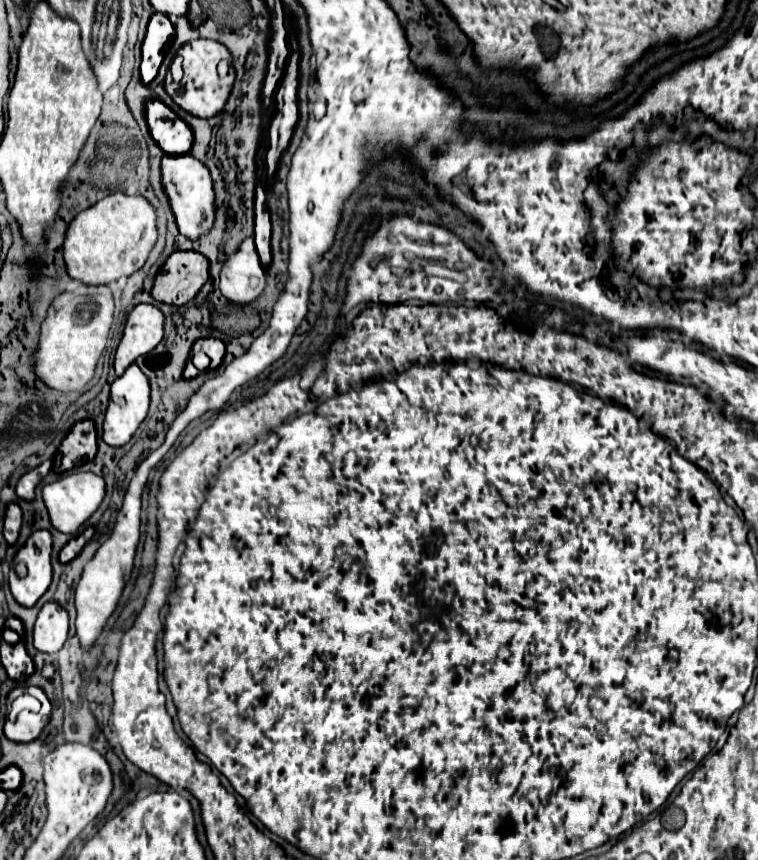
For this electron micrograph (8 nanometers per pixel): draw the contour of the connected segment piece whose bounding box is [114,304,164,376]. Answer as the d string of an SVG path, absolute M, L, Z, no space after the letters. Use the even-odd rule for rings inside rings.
M138 304L126 318L122 340L116 348L116 376L122 376L124 370L142 354L152 352L162 340L164 318L160 310L152 304Z

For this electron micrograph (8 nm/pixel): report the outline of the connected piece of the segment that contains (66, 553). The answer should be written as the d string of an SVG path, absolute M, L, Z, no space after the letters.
M88 526L76 536L76 538L72 538L62 550L60 550L60 556L58 556L58 560L62 562L62 564L66 564L66 562L70 562L72 558L76 558L78 556L78 552L84 548L84 544L90 540L90 538L94 538L96 534L95 526Z

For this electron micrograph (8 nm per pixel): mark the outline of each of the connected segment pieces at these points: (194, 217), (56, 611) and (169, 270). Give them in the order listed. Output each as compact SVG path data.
M164 154L160 158L160 170L162 170L160 182L164 194L168 196L168 204L174 212L174 220L180 234L184 234L190 240L204 236L214 222L214 188L206 166L200 164L196 158L192 158L190 154L182 154L182 156Z
M56 602L44 604L34 624L34 648L46 654L56 654L64 646L66 638L68 612Z
M174 252L158 270L152 298L164 304L184 306L208 280L208 260L198 252Z

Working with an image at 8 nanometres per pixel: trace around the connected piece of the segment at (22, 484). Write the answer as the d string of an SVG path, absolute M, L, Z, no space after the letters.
M36 468L30 470L30 472L26 472L26 474L18 480L18 484L16 484L16 494L18 494L18 498L22 498L22 500L32 500L38 482L40 482L40 472L38 472Z

